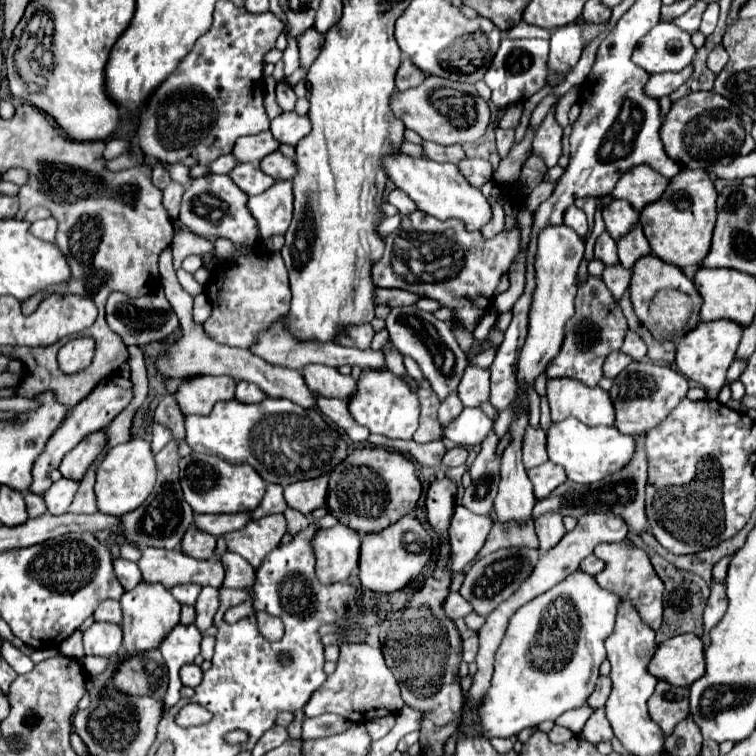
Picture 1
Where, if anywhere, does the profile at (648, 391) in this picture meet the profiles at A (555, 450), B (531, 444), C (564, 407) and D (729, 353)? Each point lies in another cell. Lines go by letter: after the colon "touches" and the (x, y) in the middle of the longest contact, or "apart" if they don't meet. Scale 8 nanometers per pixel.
A: touches (623, 433)
B: apart
C: touches (613, 407)
D: touches (681, 373)

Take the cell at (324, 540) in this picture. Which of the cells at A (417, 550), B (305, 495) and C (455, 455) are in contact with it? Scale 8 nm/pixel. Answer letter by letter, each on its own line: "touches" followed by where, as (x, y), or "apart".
A: touches (358, 553)
B: apart
C: apart

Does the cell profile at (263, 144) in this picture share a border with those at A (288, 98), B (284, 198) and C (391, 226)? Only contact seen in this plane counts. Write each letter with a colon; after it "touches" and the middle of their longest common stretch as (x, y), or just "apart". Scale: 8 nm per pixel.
A: apart
B: apart
C: apart

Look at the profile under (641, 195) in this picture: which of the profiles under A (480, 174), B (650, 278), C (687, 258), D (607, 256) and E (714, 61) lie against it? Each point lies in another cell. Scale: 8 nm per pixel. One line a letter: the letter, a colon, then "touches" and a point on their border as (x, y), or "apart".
A: apart
B: apart
C: touches (658, 199)
D: apart
E: apart

